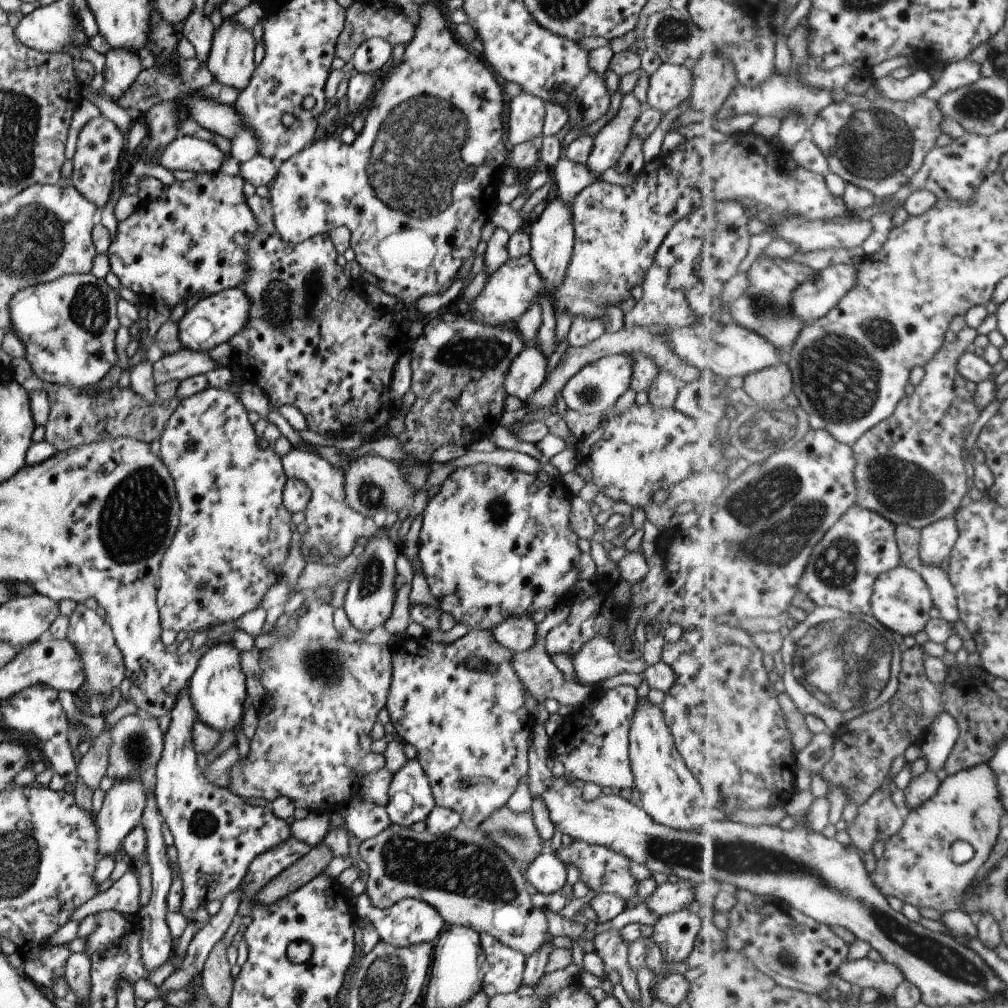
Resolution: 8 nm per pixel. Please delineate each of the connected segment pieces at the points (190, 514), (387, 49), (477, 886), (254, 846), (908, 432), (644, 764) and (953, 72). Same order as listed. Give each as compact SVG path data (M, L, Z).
M209 386L198 394L181 399L168 422L165 422L164 432L159 438L160 458L175 482L176 500L180 504L180 510L178 530L163 556L159 568L158 584L160 587L157 590L157 605L161 628L172 629L177 633L182 630L196 632L207 628L210 624L232 622L246 612L258 608L264 600L266 590L272 584L276 584L278 578L282 577L282 566L286 562L290 540L292 540L292 514L283 502L283 490L288 478L284 474L281 458L276 454L273 446L268 444L267 449L260 448L260 440L255 434L253 424L248 420L248 413L240 399L232 391L218 390Z
M379 37L364 42L351 57L351 62L358 73L374 74L393 56L393 47Z
M391 824L378 836L363 841L359 847L362 860L368 865L366 894L374 907L388 909L406 898L419 899L430 904L448 924L463 925L479 934L490 934L526 958L545 946L549 934L547 916L532 905L531 896L526 891L528 883L523 868L480 827L472 829L462 824L448 834L434 835L429 831L418 833L410 827Z
M188 686L178 694L172 706L171 722L164 733L164 746L156 766L154 796L163 822L174 837L182 882L181 914L190 922L194 912L213 900L223 900L242 886L250 864L264 852L280 847L292 836L285 822L284 809L251 806L228 788L208 782L196 763L197 752L192 740L196 712Z
M974 327L965 328L956 342L944 345L936 354L936 358L927 364L924 382L916 387L910 395L900 402L895 416L867 432L853 446L858 458L856 480L859 490L857 504L870 510L884 514L896 525L909 524L921 531L944 518L955 516L970 492L968 482L968 458L964 458L964 444L966 444L966 428L980 420L980 406L976 404L977 382L967 379L960 372L960 358L968 352L968 346L979 337Z
M638 698L628 736L633 786L640 792L641 808L653 822L675 830L693 832L703 824L718 821L721 814L716 800L705 797L701 784L684 764L660 705L653 705L648 698Z
M969 59L954 61L946 66L940 80L926 95L942 101L950 92L977 84L983 78L982 70L982 64Z

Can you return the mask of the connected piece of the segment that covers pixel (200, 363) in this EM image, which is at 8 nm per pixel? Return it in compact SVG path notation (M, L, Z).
M182 349L161 357L153 364L155 386L168 380L184 380L196 375L205 375L218 368L208 352Z

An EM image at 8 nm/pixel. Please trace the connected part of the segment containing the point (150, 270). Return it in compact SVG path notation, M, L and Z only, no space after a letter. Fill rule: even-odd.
M218 170L216 173L198 173L194 180L186 182L175 181L164 193L157 199L142 203L142 205L123 222L118 222L116 238L111 240L107 253L109 259L109 268L121 283L121 286L133 290L140 298L147 302L167 305L170 309L178 304L190 299L195 294L203 294L202 297L208 297L223 292L227 289L235 289L247 278L247 244L257 230L256 218L251 209L247 206L246 196L243 194L244 180L238 175L222 173Z

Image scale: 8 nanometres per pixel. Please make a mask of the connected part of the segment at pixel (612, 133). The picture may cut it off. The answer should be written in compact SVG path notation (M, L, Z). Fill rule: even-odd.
M633 93L623 96L622 105L620 106L618 114L594 136L593 150L588 161L585 163L585 166L589 168L591 174L602 175L609 168L616 168L620 156L627 148L628 140L631 139L631 129L638 121L644 108L645 107L640 105L640 102L634 97Z

